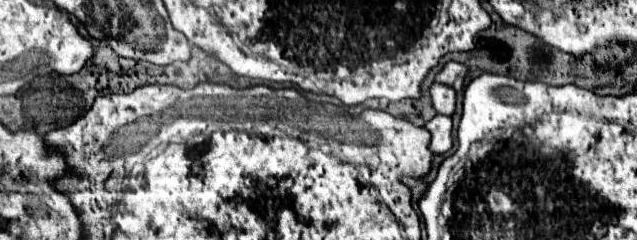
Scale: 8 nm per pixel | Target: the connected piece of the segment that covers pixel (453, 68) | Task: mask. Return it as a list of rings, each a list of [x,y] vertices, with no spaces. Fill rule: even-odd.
[[[448,62],[448,64],[444,66],[444,70],[436,76],[436,82],[448,84],[448,86],[452,86],[452,88],[458,92],[458,90],[462,90],[464,78],[468,76],[468,72],[470,72],[470,68],[468,68],[466,64],[460,64],[460,62]]]

